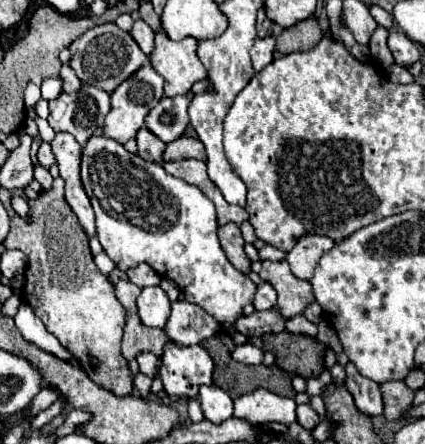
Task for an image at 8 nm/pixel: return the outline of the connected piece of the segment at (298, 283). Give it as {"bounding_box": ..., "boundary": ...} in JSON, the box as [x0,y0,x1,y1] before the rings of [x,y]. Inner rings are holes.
{"bounding_box":[260,259,316,319],"boundary":[[[268,259],[262,261],[260,277],[276,289],[278,311],[288,319],[294,317],[294,315],[302,315],[304,309],[310,303],[316,301],[310,281],[294,277],[286,259],[282,259],[282,261],[268,261]]]}

